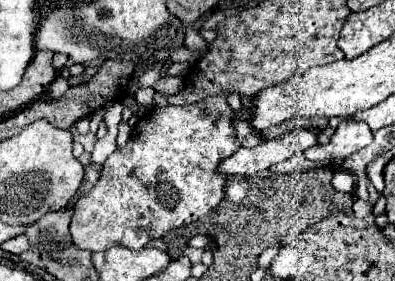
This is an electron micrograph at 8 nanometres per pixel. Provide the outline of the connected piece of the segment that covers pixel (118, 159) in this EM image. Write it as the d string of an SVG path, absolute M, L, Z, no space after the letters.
M221 92L189 106L163 106L149 110L133 126L127 144L105 160L97 184L75 202L71 220L71 236L75 246L89 252L105 250L113 244L121 244L129 250L141 250L151 240L161 238L165 232L191 224L219 206L219 202L225 198L227 182L227 176L219 172L219 162L241 148L241 142L235 136L233 108L229 106L227 96L229 92Z

